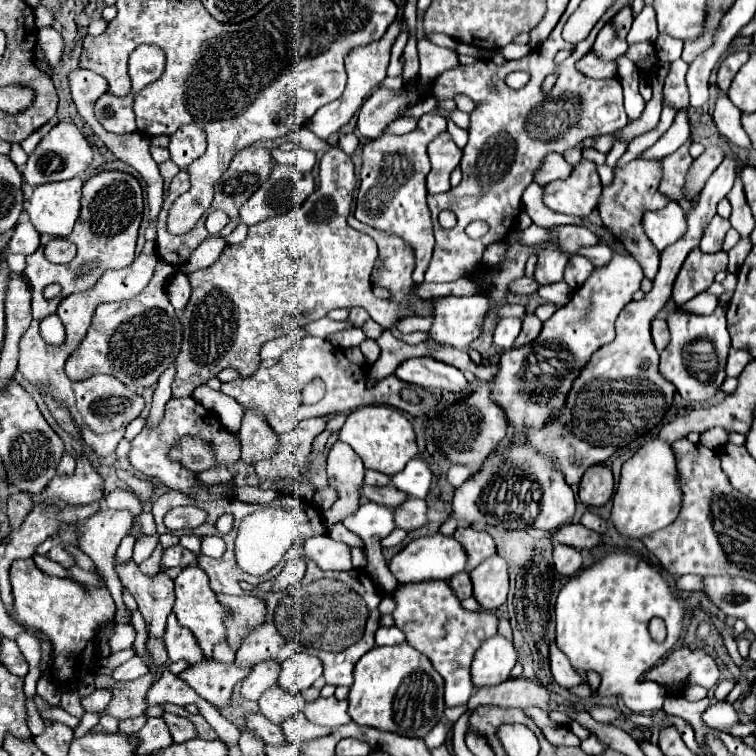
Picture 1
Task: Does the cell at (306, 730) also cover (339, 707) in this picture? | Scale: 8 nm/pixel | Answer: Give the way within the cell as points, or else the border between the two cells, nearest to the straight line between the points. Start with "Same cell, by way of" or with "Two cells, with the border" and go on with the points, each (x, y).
Two cells, with the border (303, 711), (305, 713), (306, 719), (313, 722), (313, 724), (326, 726), (332, 729)

